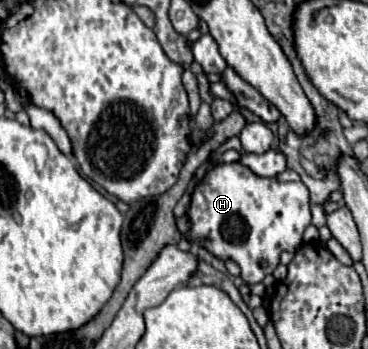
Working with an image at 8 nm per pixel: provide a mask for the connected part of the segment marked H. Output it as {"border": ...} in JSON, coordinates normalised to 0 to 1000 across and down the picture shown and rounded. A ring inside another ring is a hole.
{"border":[[[587,467],[560,507],[543,519],[543,530],[522,553],[522,582],[511,593],[511,633],[516,656],[500,668],[500,679],[516,696],[549,702],[560,719],[571,719],[598,748],[630,742],[652,765],[652,794],[663,811],[707,811],[717,788],[739,782],[750,759],[761,754],[766,719],[810,719],[821,702],[821,673],[832,650],[842,645],[842,559],[837,536],[815,519],[755,519],[755,513],[717,513],[690,501],[679,484],[668,484],[652,467]],[[723,748],[728,759],[712,765],[707,754]]]}

